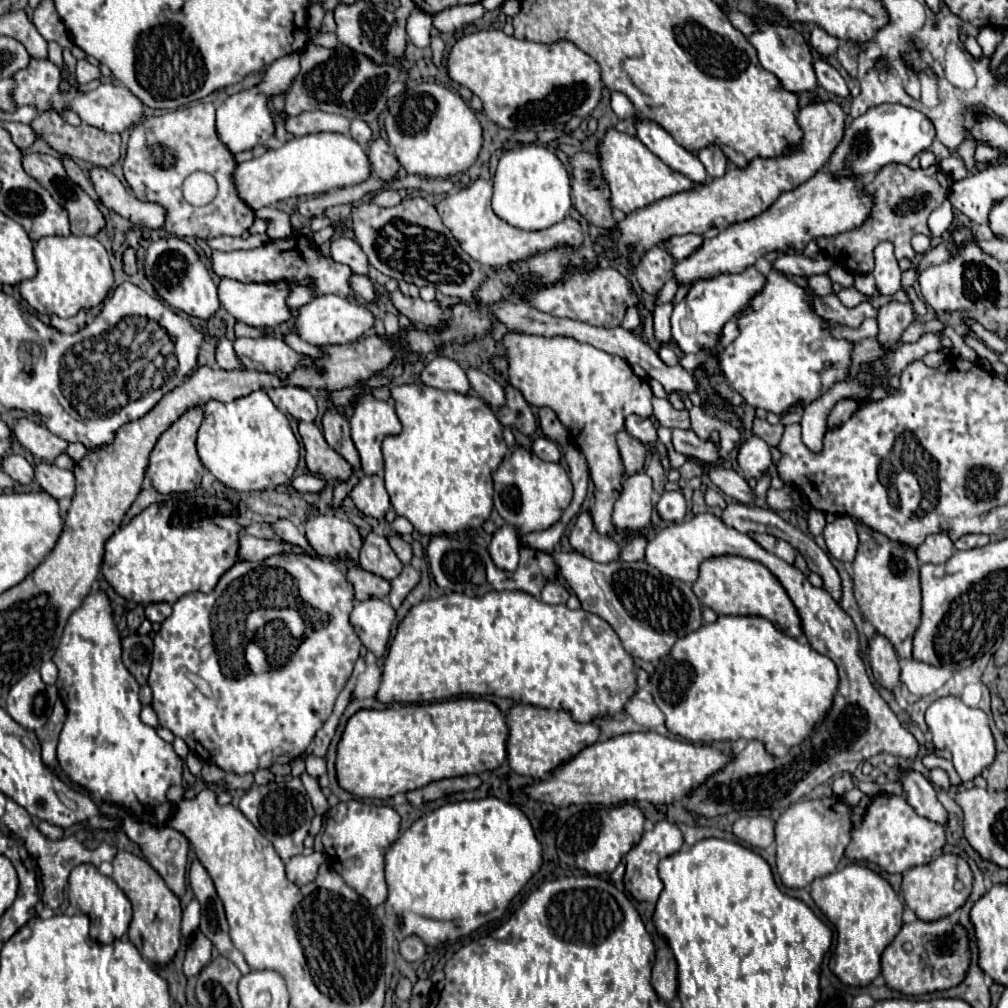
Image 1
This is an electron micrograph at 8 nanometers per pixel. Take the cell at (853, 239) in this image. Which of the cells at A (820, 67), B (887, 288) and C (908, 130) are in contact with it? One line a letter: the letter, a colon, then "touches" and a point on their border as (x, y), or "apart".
A: apart
B: touches (877, 246)
C: touches (891, 163)

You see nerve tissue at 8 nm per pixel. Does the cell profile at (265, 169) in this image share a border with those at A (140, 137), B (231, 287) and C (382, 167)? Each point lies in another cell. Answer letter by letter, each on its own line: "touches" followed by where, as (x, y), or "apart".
A: touches (237, 190)
B: apart
C: touches (368, 160)

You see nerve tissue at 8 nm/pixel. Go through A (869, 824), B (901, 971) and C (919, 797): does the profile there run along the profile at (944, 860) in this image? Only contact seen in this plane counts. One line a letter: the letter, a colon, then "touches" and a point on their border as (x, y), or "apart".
A: touches (922, 864)
B: touches (932, 920)
C: apart

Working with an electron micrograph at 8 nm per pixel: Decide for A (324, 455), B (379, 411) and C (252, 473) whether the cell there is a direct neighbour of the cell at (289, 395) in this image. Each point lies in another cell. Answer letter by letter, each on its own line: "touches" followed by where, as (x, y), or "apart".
A: touches (307, 421)
B: apart
C: touches (273, 403)

